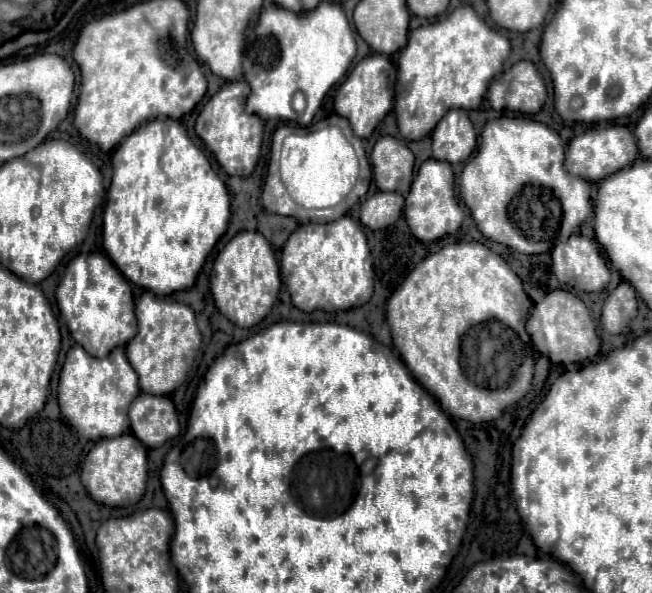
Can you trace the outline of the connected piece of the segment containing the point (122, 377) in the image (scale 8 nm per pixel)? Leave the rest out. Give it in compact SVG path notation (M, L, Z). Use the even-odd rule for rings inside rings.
M81 345L69 349L61 375L59 375L59 407L67 421L77 429L79 435L87 439L119 437L127 425L127 411L131 401L139 395L137 373L129 365L125 349L113 349L105 359L91 357ZM127 403L127 407L125 407Z

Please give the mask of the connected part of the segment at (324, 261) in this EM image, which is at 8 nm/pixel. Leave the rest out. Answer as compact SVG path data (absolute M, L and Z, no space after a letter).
M349 215L331 223L307 223L291 233L281 253L281 279L301 311L341 311L365 305L373 295L367 237Z

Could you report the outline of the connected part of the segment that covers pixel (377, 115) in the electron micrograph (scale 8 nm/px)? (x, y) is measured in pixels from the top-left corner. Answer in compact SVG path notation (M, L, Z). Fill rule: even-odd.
M373 53L367 55L365 59L361 59L353 71L349 73L349 77L339 85L337 95L335 95L335 113L349 119L351 129L357 137L367 139L375 127L385 119L385 115L391 111L393 107L393 87L395 87L395 75L397 69L393 65L393 61L385 55Z

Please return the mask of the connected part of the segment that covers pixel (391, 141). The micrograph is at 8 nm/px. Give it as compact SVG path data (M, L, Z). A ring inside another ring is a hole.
M381 137L371 153L373 175L379 191L407 193L413 179L413 153L395 137Z

